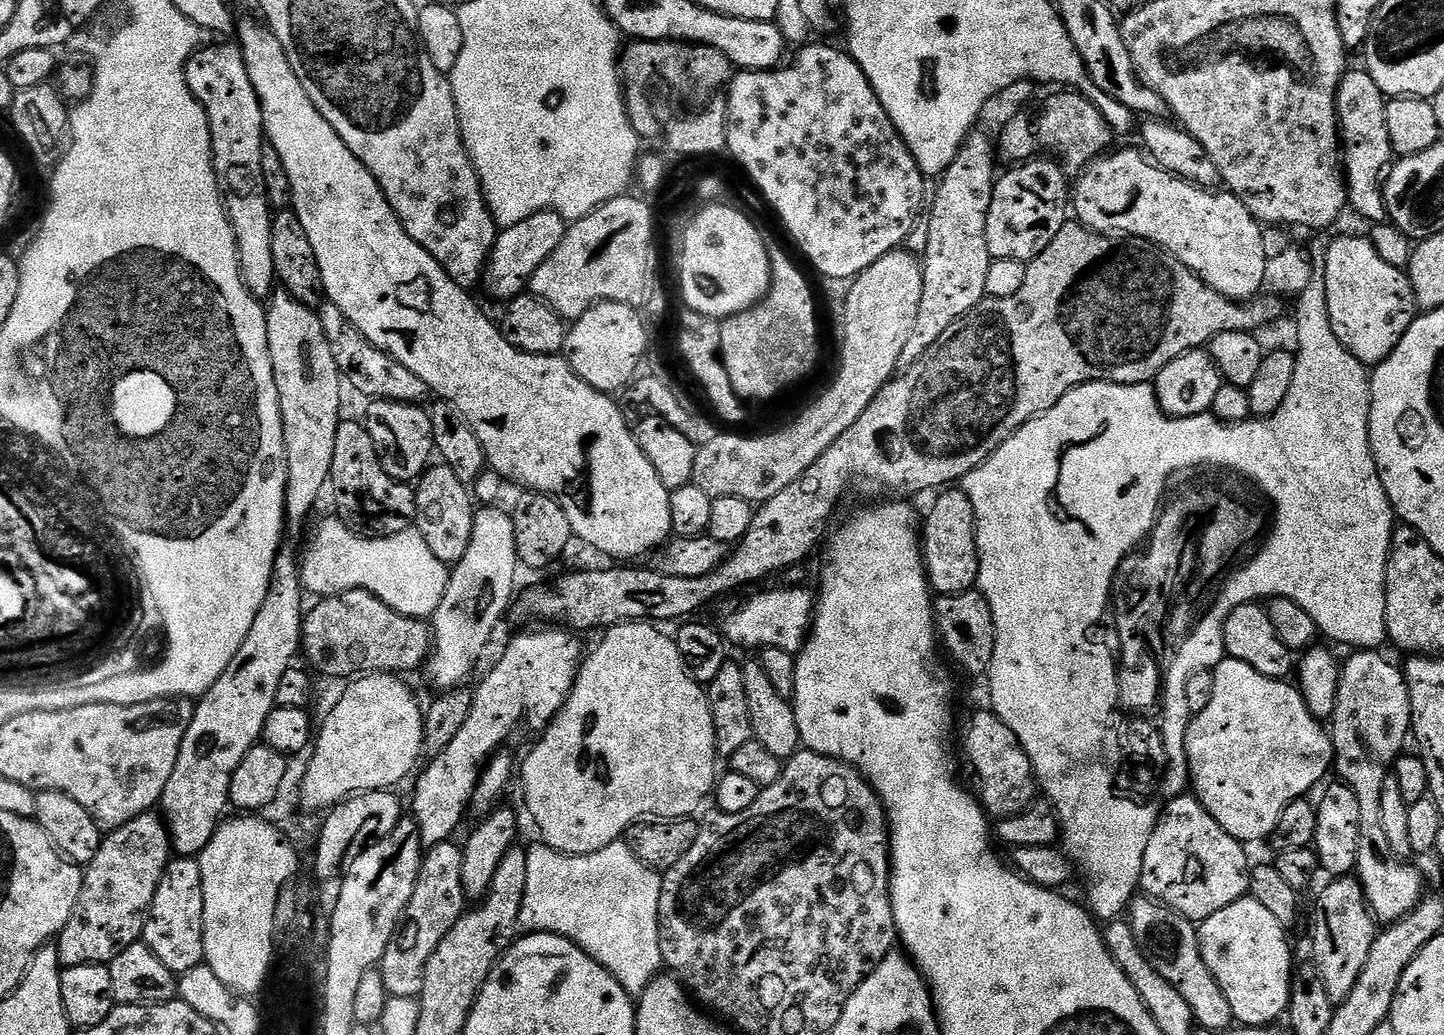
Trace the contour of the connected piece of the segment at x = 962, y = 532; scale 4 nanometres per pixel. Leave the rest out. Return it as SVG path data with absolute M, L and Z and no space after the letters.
M956 486L941 491L936 498L928 517L922 520L924 575L928 577L929 589L936 596L971 592L977 587L976 579L980 573L974 506L968 495Z

